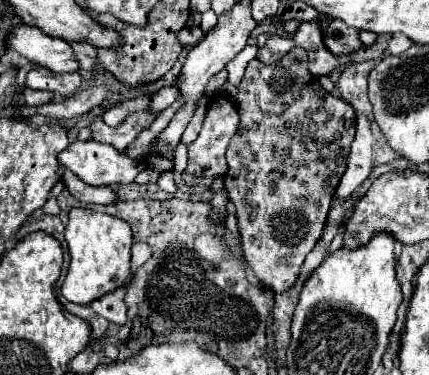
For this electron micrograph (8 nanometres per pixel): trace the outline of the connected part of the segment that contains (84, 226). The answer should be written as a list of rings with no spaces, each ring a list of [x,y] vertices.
[[[73,208],[69,212],[65,240],[69,246],[71,264],[65,282],[61,286],[61,292],[69,302],[87,306],[93,300],[127,284],[131,276],[133,234],[129,224],[125,224],[125,220],[101,212],[91,212],[87,208]]]

